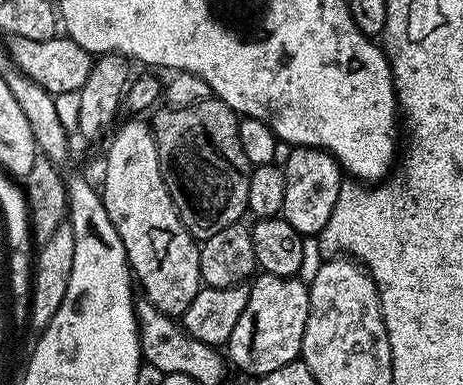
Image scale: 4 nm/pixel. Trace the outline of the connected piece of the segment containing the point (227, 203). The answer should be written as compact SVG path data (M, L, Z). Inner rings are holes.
M214 96L185 108L162 109L154 111L155 119L150 119L149 125L155 134L163 183L177 208L183 227L191 233L192 238L202 240L221 232L221 228L229 228L229 224L240 221L244 217L242 214L248 213L249 176L253 167L241 149L240 115Z

